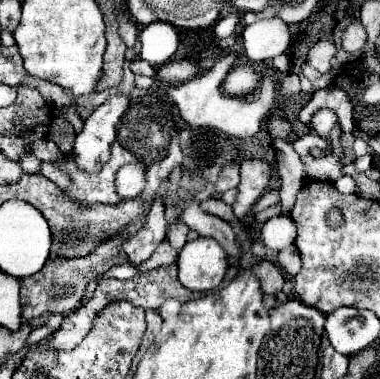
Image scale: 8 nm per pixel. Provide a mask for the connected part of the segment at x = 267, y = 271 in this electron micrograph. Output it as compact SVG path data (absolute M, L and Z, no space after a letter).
M262 260L262 262L256 266L256 276L260 278L266 296L272 296L272 298L276 298L276 294L282 290L282 286L284 286L284 282L286 282L282 270L280 270L276 264L268 262L268 260Z

